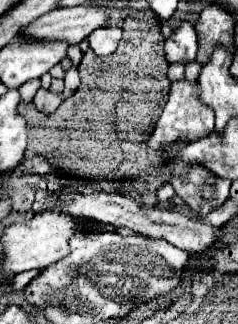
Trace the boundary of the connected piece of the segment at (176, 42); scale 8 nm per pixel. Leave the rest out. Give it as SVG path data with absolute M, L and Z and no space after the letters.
M189 20L179 22L179 26L165 40L165 56L171 62L193 60L197 52L197 32Z

